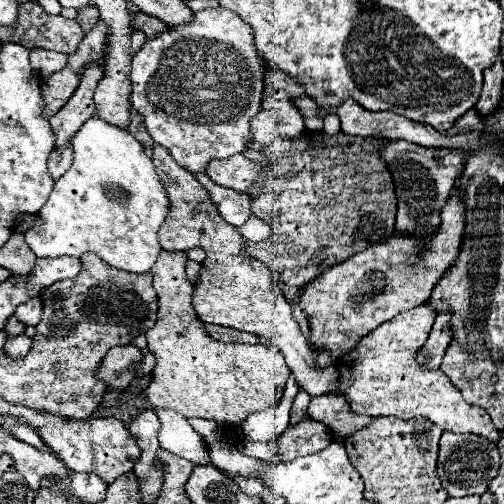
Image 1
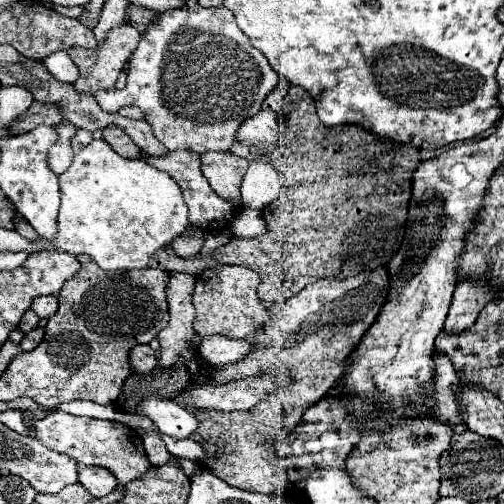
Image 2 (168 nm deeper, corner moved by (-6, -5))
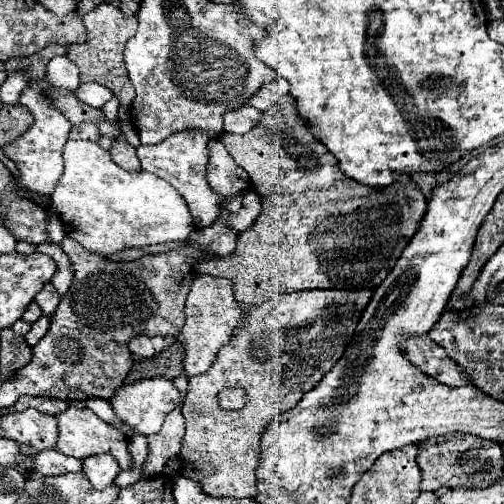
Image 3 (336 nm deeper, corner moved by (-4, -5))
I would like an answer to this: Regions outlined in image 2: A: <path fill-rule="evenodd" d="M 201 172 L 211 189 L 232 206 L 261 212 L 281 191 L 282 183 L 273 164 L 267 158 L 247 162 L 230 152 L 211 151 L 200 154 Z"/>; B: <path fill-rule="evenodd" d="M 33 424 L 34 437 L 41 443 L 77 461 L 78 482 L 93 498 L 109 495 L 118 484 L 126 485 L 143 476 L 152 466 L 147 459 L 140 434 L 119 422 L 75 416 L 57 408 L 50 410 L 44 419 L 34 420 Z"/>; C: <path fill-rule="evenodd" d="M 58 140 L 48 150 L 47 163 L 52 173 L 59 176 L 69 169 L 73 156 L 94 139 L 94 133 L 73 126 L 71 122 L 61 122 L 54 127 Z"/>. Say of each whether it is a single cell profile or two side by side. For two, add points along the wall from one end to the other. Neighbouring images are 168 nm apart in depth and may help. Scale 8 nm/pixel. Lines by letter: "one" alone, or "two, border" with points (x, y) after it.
A: two, border (248, 162), (239, 185), (239, 199), (242, 206)
B: two, border (79, 467), (81, 465), (104, 467), (118, 483)
C: two, border (77, 128), (70, 139), (71, 150), (74, 153)

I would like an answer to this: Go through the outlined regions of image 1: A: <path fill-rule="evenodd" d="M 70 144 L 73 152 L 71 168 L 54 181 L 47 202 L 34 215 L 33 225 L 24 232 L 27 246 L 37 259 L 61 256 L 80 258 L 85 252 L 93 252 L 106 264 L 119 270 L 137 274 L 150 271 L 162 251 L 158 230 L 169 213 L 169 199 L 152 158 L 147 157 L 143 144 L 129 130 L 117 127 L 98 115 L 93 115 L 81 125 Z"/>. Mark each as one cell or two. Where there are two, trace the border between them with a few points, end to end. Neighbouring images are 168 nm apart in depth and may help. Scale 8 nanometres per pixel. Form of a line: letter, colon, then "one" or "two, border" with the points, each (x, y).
A: one

